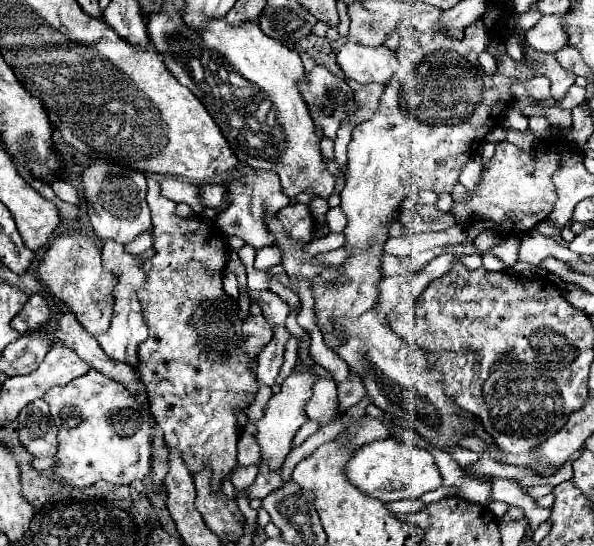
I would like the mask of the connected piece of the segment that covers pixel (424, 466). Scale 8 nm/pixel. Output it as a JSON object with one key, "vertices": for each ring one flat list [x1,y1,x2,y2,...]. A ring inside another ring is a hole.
{"vertices":[[393,437,363,445,353,459,345,465,345,475,361,491,389,503,399,499,419,499,427,491,435,491,443,485,443,477,435,465,433,455,427,449,419,449,397,441]]}

